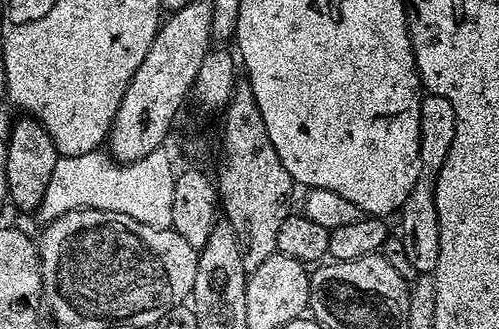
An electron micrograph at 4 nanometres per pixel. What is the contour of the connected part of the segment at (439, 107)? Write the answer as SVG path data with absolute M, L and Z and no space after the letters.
M427 93L421 103L421 167L419 178L409 191L409 199L405 199L403 208L398 210L399 229L397 235L401 243L405 243L407 258L413 262L416 274L434 274L437 267L437 255L441 251L441 227L437 223L437 207L435 206L435 177L445 163L445 155L449 155L449 147L453 147L453 135L457 131L457 115L453 115L453 103L436 93Z

